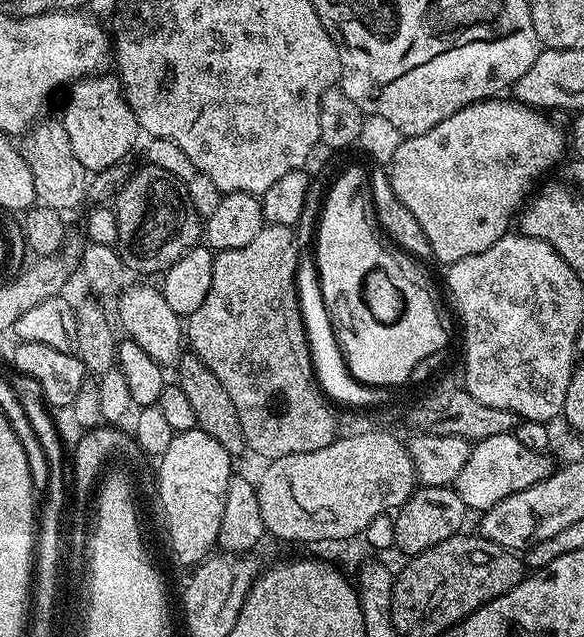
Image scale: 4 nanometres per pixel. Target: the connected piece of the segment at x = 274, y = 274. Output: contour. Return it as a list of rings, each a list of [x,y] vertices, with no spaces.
[[[264,225],[249,245],[215,254],[212,289],[208,289],[204,305],[200,305],[200,309],[196,309],[184,323],[189,350],[204,361],[216,377],[220,377],[220,385],[224,385],[228,397],[232,397],[232,405],[236,405],[236,417],[240,417],[240,429],[244,429],[247,448],[255,451],[262,461],[324,449],[324,445],[334,442],[339,434],[335,404],[318,384],[305,337],[297,297],[299,258],[300,248],[291,228]]]

